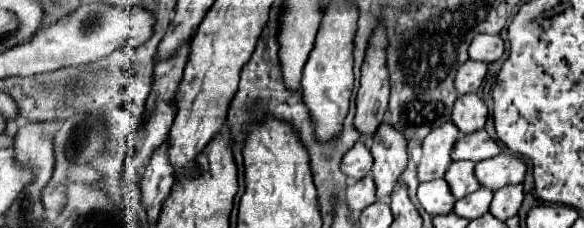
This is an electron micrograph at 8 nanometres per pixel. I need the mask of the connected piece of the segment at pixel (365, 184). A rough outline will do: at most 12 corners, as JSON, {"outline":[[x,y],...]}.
{"outline":[[371,174],[347,186],[351,210],[365,210],[375,202]]}

